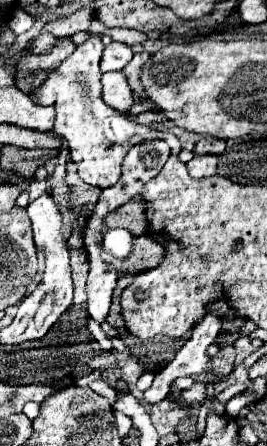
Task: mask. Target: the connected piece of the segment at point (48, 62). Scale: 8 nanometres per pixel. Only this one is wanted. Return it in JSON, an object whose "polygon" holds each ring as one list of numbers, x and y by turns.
{"polygon":[[61,37,47,53,27,53,19,59,19,75,17,75,17,87,23,93,33,93,45,77,49,77,51,69,57,69,65,57,73,53,77,45,71,41,71,37]]}

